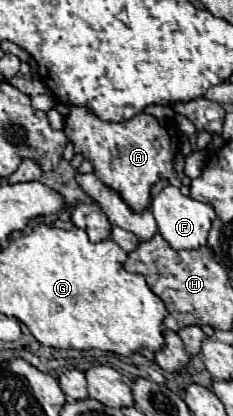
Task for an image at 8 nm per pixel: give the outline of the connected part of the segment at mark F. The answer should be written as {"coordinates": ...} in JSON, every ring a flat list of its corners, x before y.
{"coordinates":[[166,186,164,190,160,190,160,194,154,196,154,200,152,200,152,214,154,214,156,222,158,222,158,232,176,250,204,246,208,230,212,226,212,220,216,218,212,206,208,206,204,202,196,202,196,200,184,196,180,192,180,188,176,188,176,186]]}

